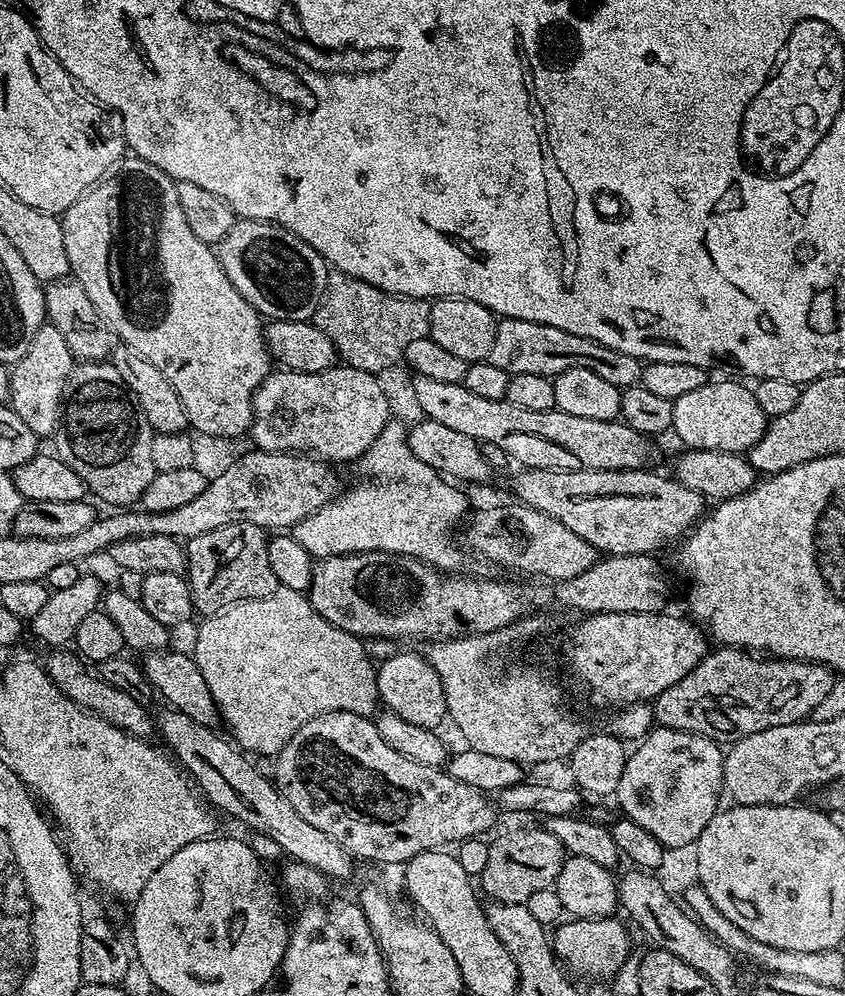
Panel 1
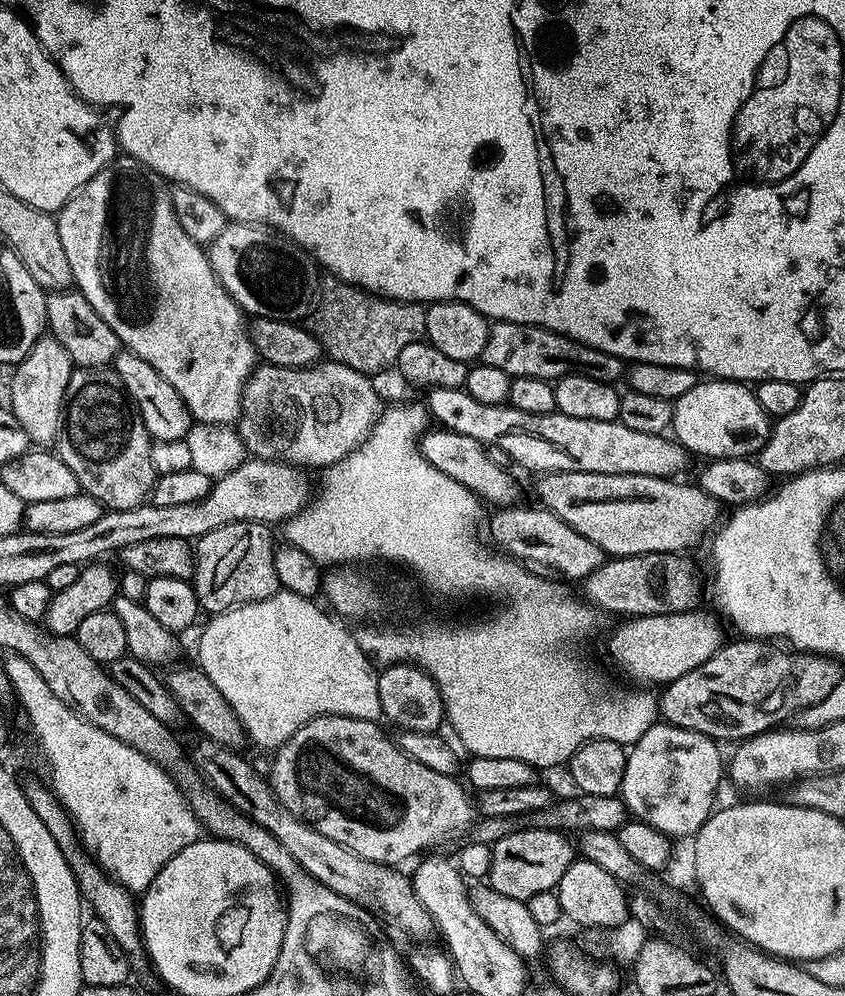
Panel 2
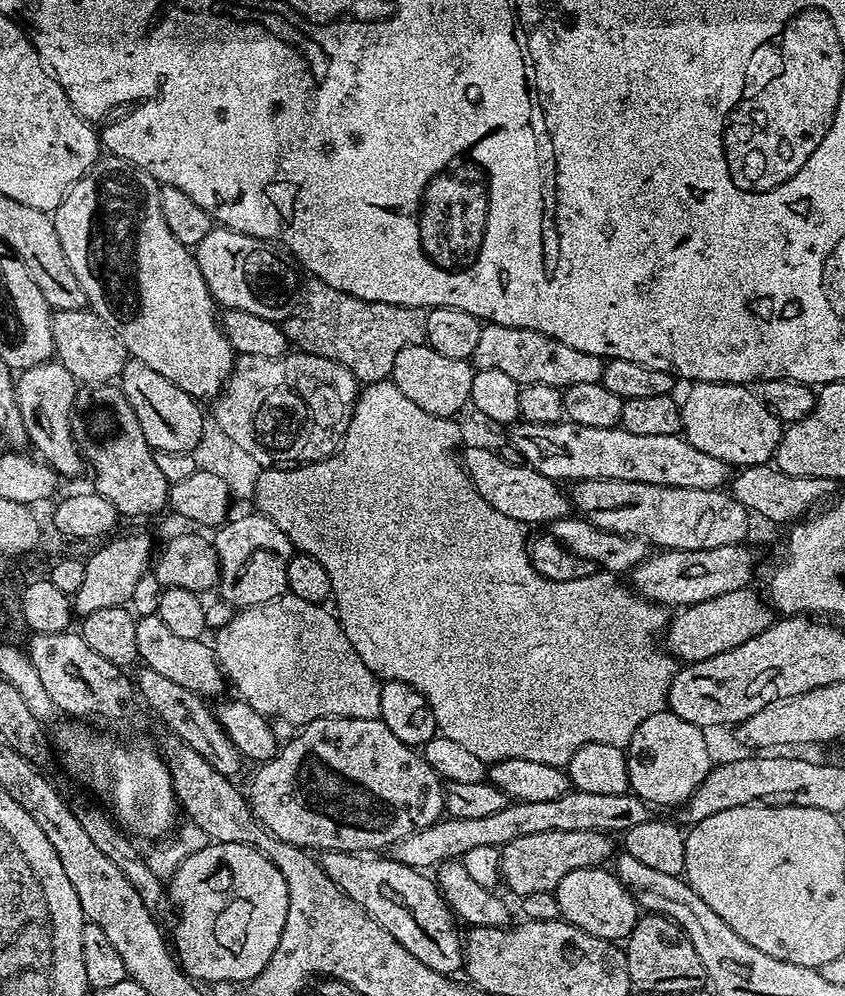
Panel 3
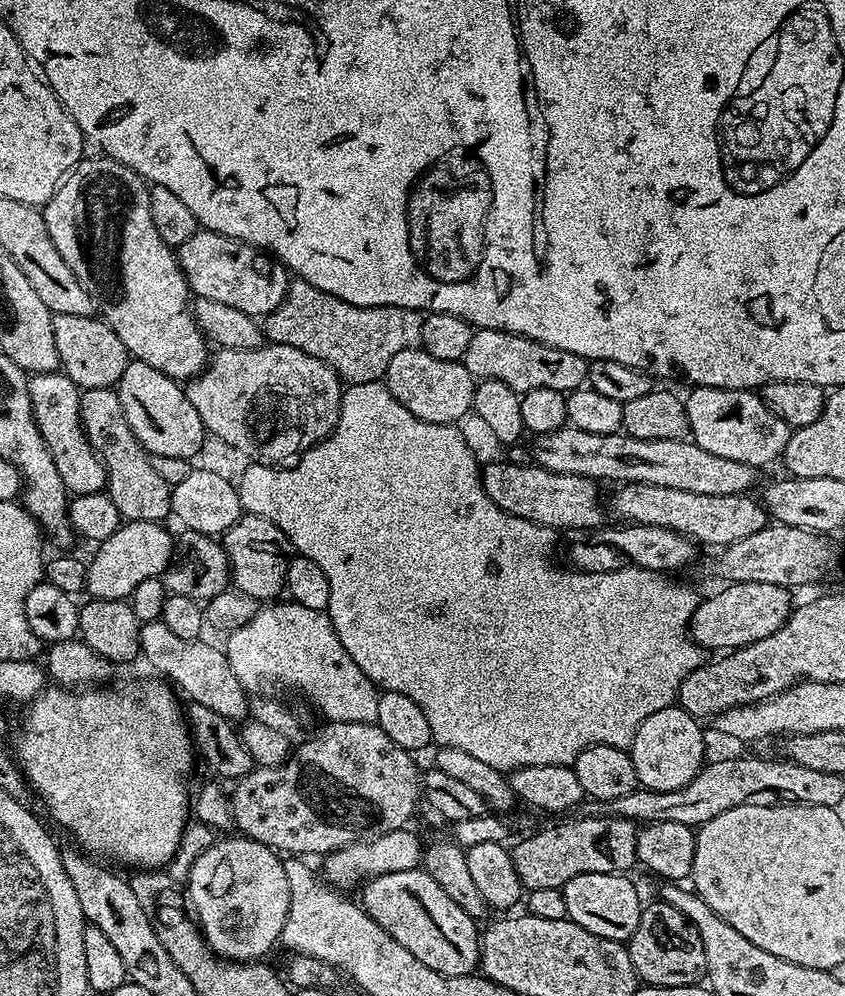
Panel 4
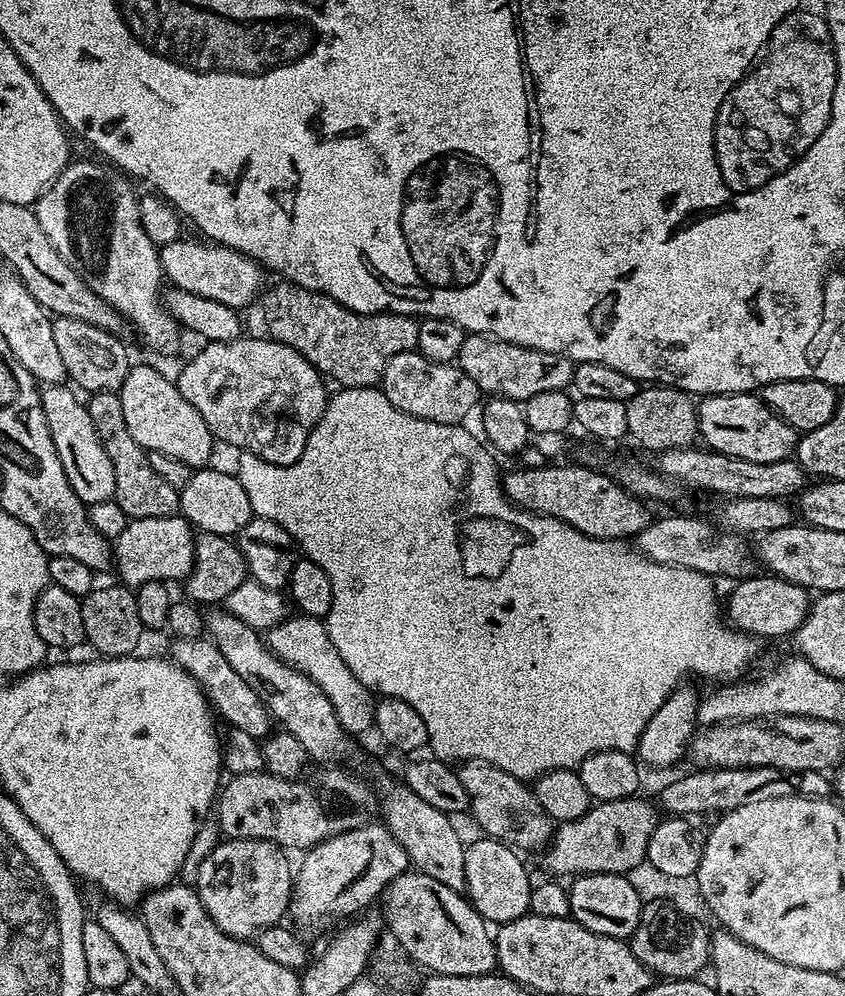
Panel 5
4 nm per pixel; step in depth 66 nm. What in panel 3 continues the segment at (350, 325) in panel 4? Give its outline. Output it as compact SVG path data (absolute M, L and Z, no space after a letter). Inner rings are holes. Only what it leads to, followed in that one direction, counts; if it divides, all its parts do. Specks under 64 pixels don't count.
M312 278L303 289L300 303L283 321L282 327L289 345L346 366L352 377L365 385L391 377L398 350L425 343L427 317L425 309L354 298Z

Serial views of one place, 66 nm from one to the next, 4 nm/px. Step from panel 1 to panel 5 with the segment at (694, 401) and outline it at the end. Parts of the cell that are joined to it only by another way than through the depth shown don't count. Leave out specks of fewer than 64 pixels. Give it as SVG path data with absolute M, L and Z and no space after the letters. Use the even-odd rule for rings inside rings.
M747 392L706 396L699 401L699 439L713 452L721 452L734 458L746 458L746 462L778 462L795 453L798 433L796 429L775 416L765 406L759 395Z

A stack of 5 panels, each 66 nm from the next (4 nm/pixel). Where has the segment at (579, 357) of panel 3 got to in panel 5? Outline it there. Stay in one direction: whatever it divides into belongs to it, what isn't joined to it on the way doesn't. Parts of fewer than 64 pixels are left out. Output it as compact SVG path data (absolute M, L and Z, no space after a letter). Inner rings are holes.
M465 335L458 367L489 397L505 396L521 402L543 394L545 390L565 390L572 382L574 361L562 354L549 354L546 350L530 350L526 346L497 340L495 336Z

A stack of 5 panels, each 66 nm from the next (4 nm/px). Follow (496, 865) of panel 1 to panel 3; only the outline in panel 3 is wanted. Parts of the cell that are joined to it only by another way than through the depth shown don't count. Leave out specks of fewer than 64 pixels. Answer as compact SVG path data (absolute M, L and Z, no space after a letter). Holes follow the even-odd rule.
M546 830L546 834L526 834L526 838L514 838L514 842L500 849L500 878L503 887L508 887L516 898L526 894L555 892L558 882L562 882L566 874L607 865L614 856L612 840L609 833L594 830Z

